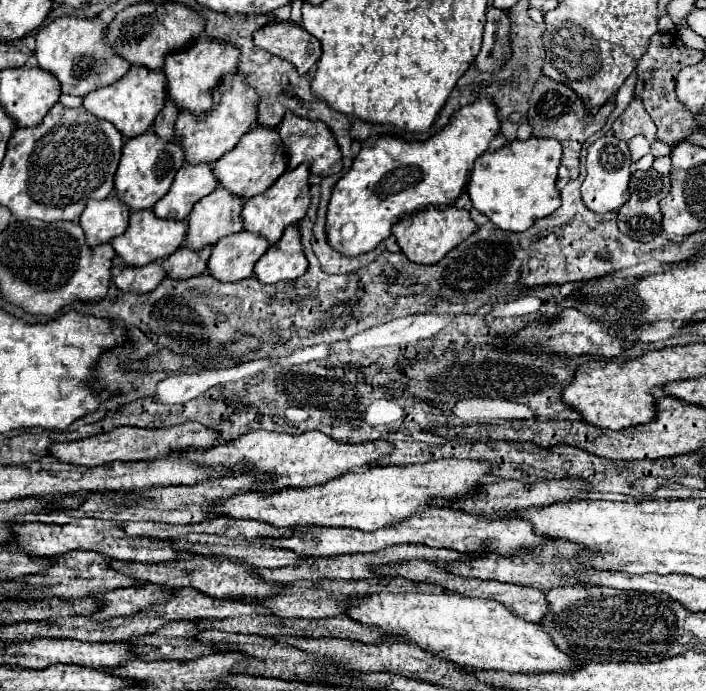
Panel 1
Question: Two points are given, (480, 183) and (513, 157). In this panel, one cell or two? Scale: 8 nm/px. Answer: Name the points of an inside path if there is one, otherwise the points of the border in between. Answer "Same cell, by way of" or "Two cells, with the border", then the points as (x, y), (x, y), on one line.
Same cell, by way of (503, 178)

